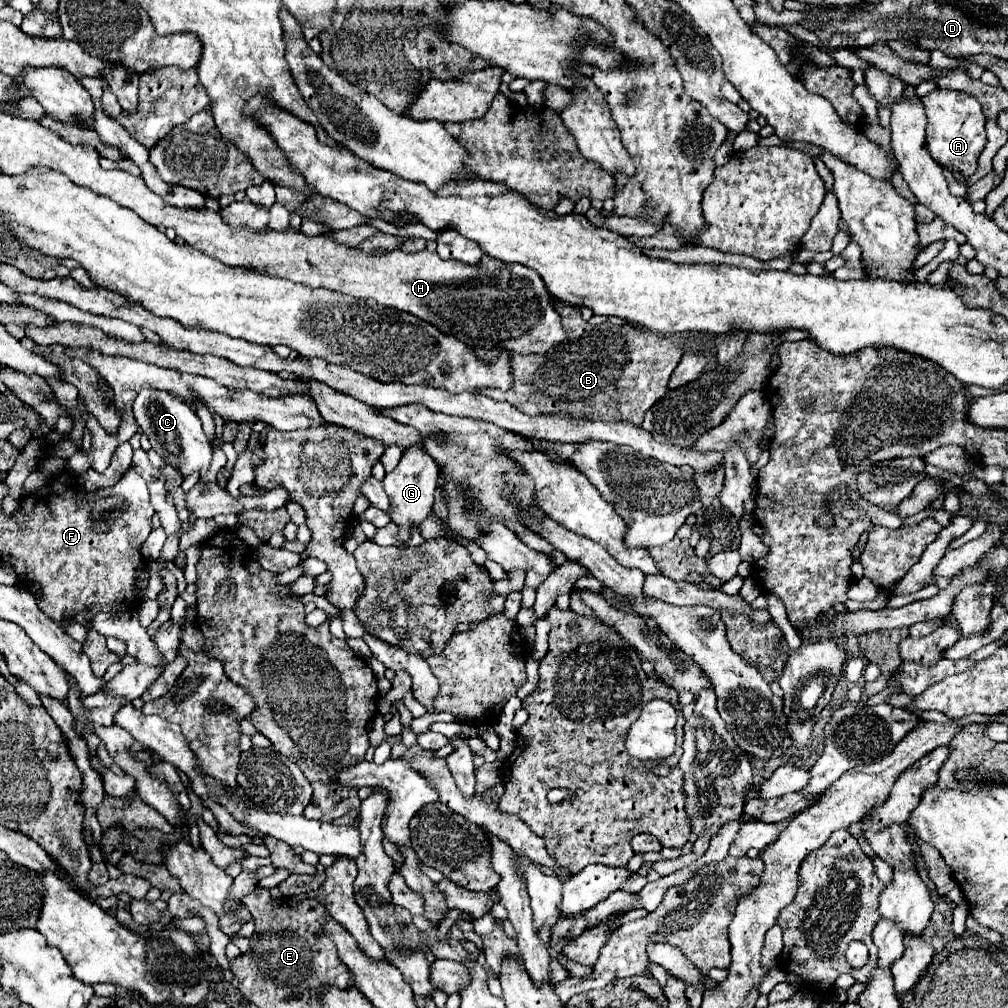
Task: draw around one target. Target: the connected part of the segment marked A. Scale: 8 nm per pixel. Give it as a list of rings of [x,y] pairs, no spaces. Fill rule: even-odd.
[[[937,88],[921,98],[925,112],[927,112],[927,150],[935,162],[939,162],[945,170],[951,174],[961,174],[963,178],[969,178],[977,170],[979,154],[983,152],[987,144],[985,136],[985,116],[981,110],[981,104],[957,90],[943,90]]]

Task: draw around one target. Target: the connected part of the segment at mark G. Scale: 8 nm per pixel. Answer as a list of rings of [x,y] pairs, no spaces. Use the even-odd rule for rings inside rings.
[[[413,444],[411,448],[405,448],[395,470],[385,474],[383,486],[387,496],[391,498],[391,520],[401,528],[397,536],[399,540],[407,540],[409,528],[415,522],[421,522],[423,518],[427,518],[427,514],[431,512],[433,496],[437,490],[437,478],[439,478],[439,466],[435,464],[435,460],[431,460],[431,456],[427,456],[421,444]]]

